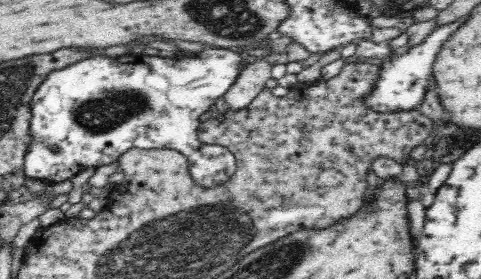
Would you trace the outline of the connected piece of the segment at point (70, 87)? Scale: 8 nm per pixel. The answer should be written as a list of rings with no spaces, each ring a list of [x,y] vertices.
[[[210,48],[201,51],[199,56],[194,57],[176,57],[176,58],[164,58],[164,57],[146,57],[146,55],[122,55],[122,57],[116,57],[116,59],[110,57],[92,57],[92,59],[86,59],[86,61],[80,61],[78,65],[70,65],[62,71],[52,71],[46,77],[46,81],[36,89],[32,101],[30,103],[30,110],[32,110],[32,120],[30,134],[32,134],[32,145],[28,147],[28,153],[24,157],[24,175],[37,179],[46,183],[58,183],[65,179],[70,179],[73,175],[76,175],[78,171],[86,169],[87,167],[102,167],[112,163],[114,159],[119,158],[125,151],[132,148],[144,148],[144,149],[160,149],[170,148],[180,151],[186,157],[188,168],[190,168],[190,174],[194,176],[194,180],[198,184],[204,184],[204,186],[217,186],[223,184],[236,169],[236,162],[233,153],[224,147],[211,147],[209,144],[202,142],[198,135],[198,127],[200,125],[200,115],[208,109],[214,108],[214,99],[224,95],[225,91],[235,82],[236,76],[240,71],[242,61],[240,60],[239,51],[232,51],[224,48]]]

